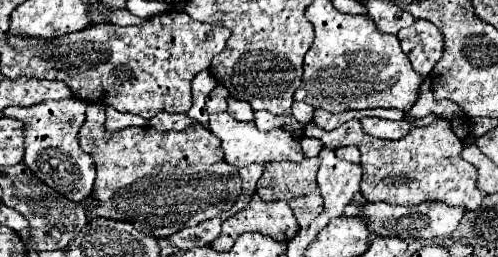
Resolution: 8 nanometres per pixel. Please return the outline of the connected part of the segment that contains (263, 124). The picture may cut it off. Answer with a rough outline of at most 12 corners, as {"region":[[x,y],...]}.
{"region":[[255,113],[255,125],[261,131],[291,127],[299,137],[305,127],[293,115]]}

